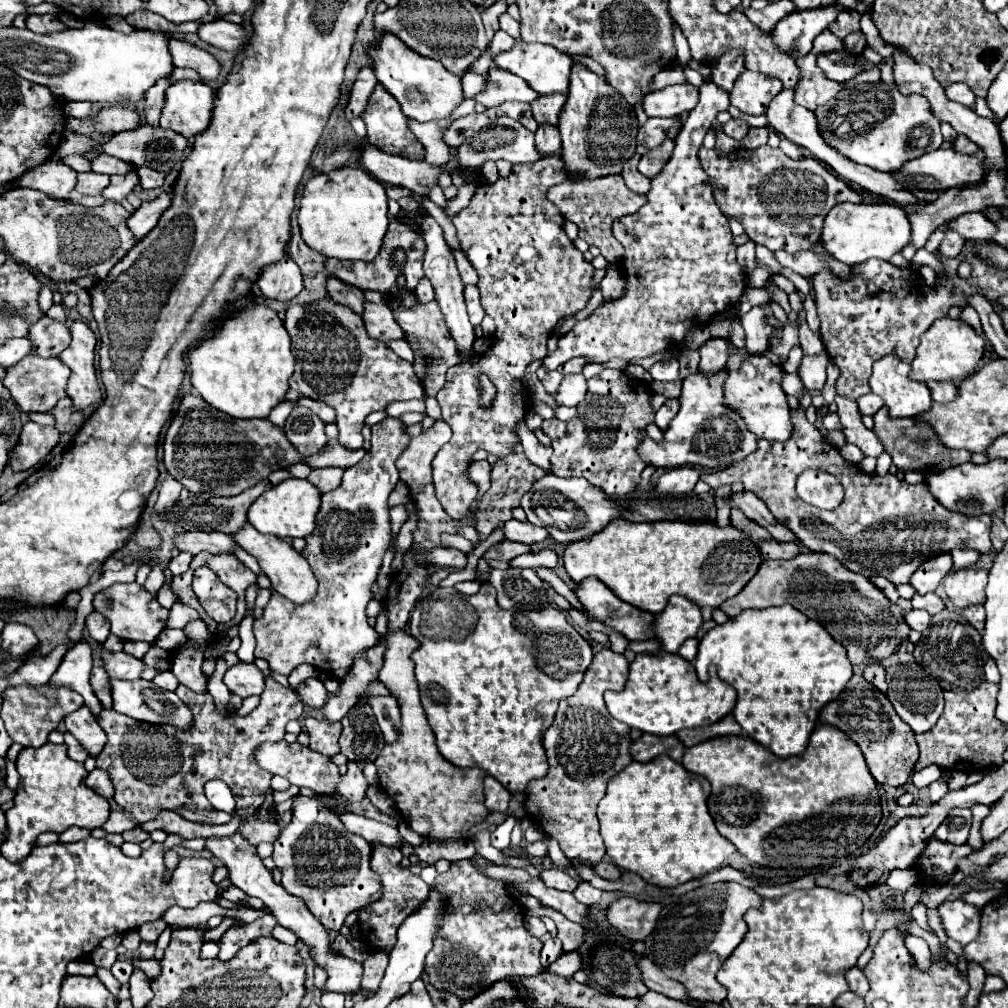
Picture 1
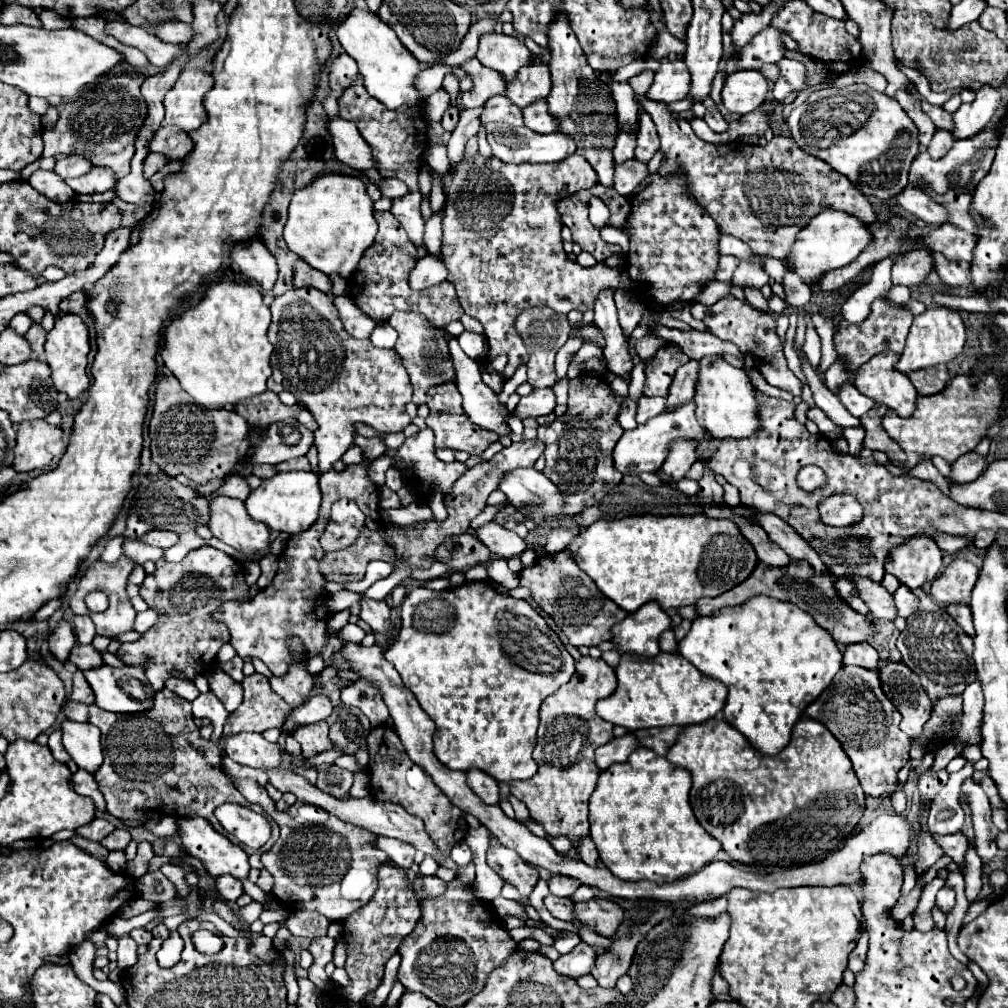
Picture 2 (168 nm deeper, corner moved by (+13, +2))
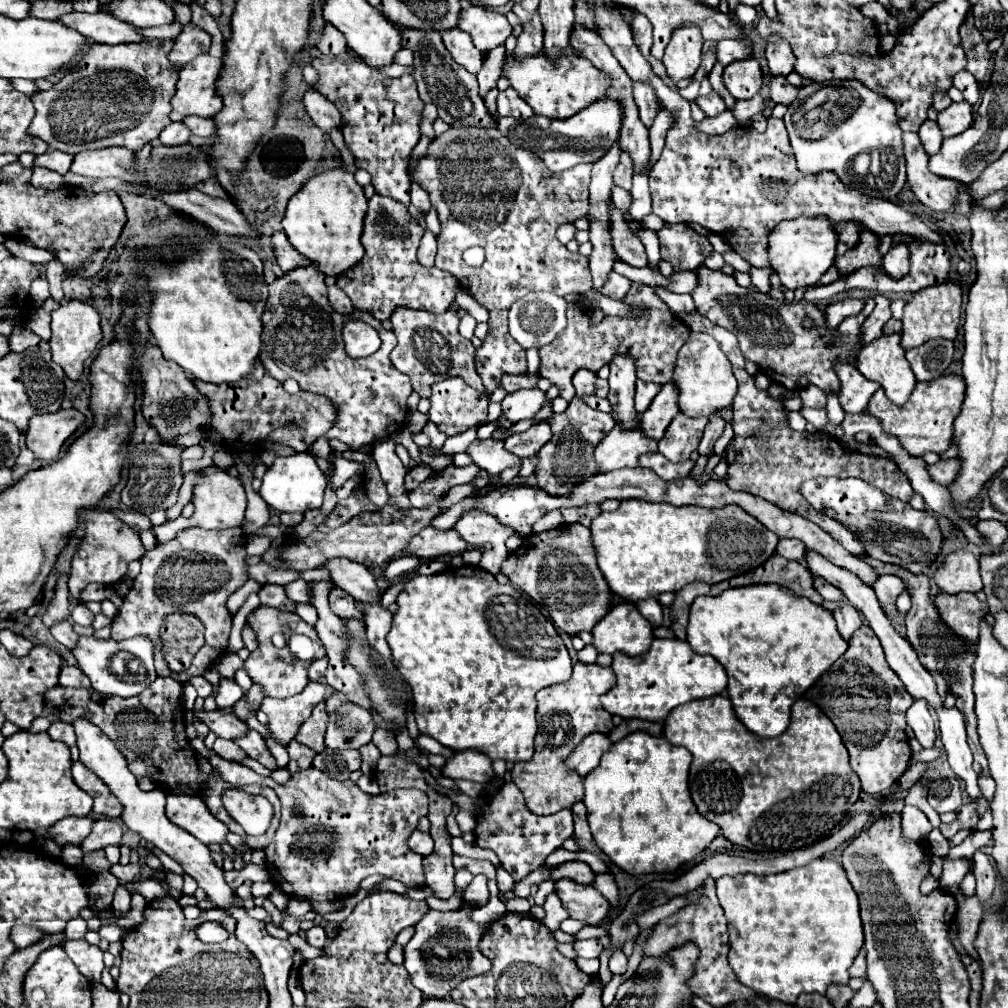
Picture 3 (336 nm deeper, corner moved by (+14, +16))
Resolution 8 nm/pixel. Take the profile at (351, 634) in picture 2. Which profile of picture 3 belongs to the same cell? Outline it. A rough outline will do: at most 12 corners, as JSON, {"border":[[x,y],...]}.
{"border":[[326,656],[310,664],[310,680],[324,676]]}

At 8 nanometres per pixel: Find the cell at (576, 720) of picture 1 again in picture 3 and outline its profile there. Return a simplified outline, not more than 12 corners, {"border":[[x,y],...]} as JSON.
{"border":[[576,662],[572,678],[538,692],[536,754],[512,782],[534,814],[584,798],[566,766],[592,732],[610,732],[600,696],[610,666]]}

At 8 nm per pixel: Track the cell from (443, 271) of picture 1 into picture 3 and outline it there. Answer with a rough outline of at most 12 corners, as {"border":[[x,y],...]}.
{"border":[[350,52],[318,56],[356,166],[410,206],[424,102]]}

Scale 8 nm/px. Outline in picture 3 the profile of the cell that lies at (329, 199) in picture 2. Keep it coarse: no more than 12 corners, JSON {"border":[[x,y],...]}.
{"border":[[342,168],[290,198],[290,244],[324,274],[364,256],[368,200]]}

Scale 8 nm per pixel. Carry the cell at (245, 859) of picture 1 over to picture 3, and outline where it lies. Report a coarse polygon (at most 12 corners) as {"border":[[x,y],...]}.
{"border":[[168,794],[166,816],[204,844],[230,832],[200,796]]}

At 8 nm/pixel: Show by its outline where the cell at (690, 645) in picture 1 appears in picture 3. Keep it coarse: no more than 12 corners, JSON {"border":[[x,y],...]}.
{"border":[[656,598],[636,606],[646,620],[662,626],[662,606]]}

